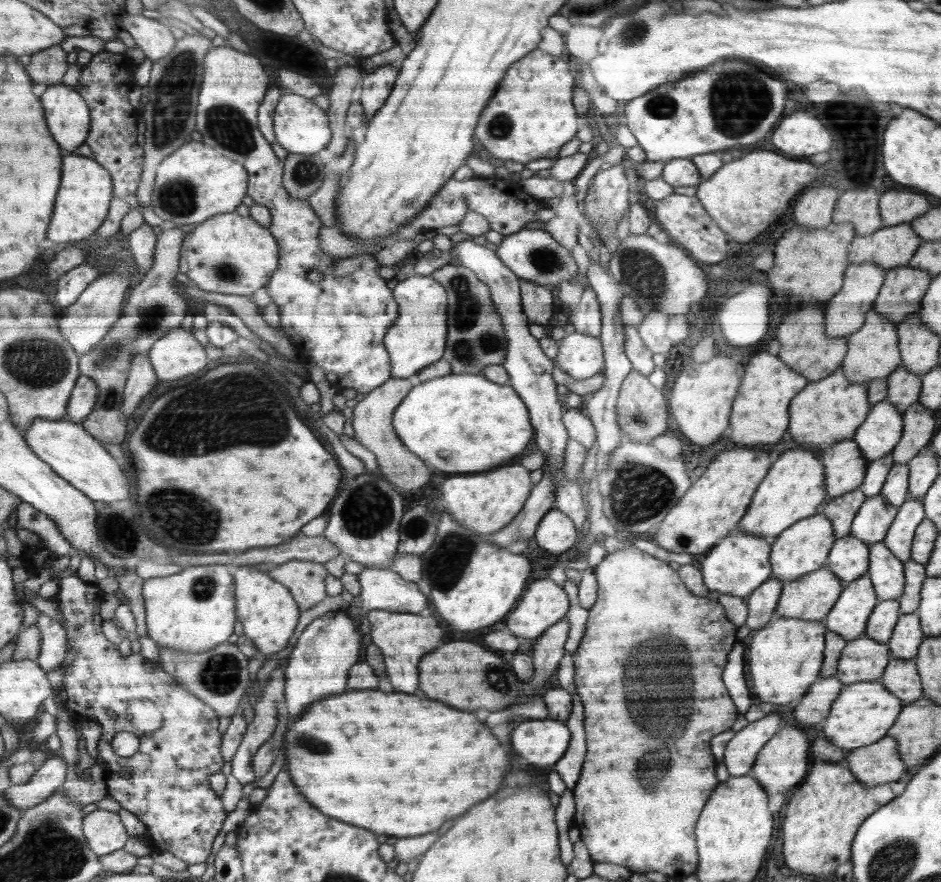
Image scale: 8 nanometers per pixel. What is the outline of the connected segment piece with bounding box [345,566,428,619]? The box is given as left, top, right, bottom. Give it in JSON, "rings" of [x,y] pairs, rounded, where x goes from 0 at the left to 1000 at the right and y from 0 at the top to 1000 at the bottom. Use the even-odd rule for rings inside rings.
{"rings":[[[389,643],[379,651],[384,662],[384,672],[367,688],[372,698],[383,702],[392,693],[444,694],[455,687],[453,676],[444,669],[440,660],[427,658],[425,652],[412,645]]]}

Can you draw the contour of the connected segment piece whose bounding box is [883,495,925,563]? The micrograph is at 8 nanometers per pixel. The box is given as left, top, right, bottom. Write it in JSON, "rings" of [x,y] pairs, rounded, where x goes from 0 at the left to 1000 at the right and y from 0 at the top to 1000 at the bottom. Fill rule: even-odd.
{"rings":[[[966,565],[957,571],[948,598],[938,613],[954,632],[965,637],[968,634],[968,619],[976,594],[982,590],[983,575],[976,565]]]}

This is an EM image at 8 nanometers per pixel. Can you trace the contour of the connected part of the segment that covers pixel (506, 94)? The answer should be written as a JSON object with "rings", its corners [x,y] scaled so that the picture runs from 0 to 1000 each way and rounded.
{"rings":[[[578,57],[565,59],[546,70],[536,84],[529,104],[508,136],[508,161],[532,181],[559,187],[574,179],[589,179],[614,147],[614,132],[608,120],[610,84],[601,70]]]}

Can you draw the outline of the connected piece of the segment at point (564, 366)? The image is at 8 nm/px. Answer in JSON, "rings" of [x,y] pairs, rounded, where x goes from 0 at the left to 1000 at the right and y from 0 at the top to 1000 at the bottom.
{"rings":[[[612,375],[594,388],[589,408],[593,417],[612,432],[627,430],[643,417],[643,396],[637,382]]]}

